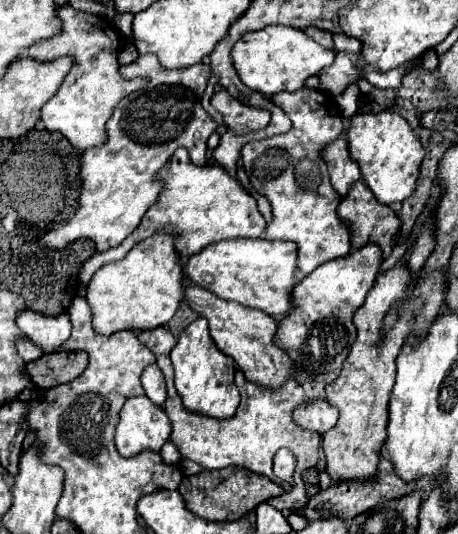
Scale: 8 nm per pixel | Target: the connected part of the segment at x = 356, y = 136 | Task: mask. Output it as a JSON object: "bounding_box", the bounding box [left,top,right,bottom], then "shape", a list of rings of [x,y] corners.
{"bounding_box":[346,110,424,204],"shape":[[[382,110],[378,114],[358,112],[348,120],[346,142],[352,160],[360,166],[364,184],[372,190],[378,202],[394,204],[412,196],[420,174],[424,148],[414,136],[408,122],[396,110]]]}

